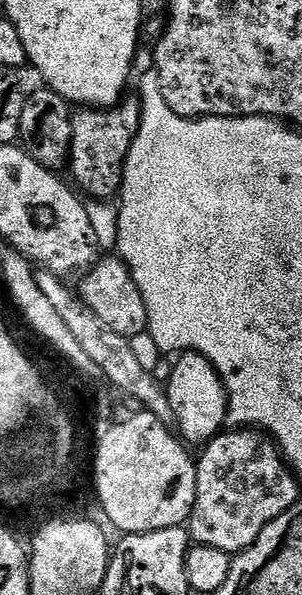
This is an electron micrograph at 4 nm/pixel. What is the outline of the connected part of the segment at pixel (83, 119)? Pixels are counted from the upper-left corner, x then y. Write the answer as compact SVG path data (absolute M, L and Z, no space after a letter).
M122 98L116 107L81 109L74 114L73 140L67 167L68 170L73 170L74 180L72 179L72 182L86 196L89 194L97 199L109 199L112 195L114 198L120 192L125 158L141 124L140 98L129 98Z

